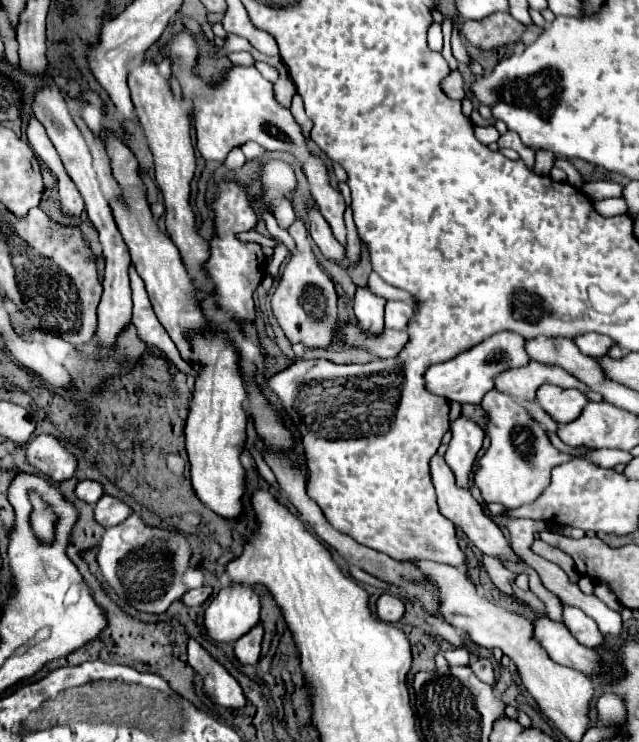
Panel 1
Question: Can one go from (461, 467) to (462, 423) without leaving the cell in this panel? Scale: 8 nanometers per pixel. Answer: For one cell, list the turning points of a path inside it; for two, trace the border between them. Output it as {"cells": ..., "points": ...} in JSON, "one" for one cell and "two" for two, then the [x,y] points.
{"cells":"one","points":[[462,467],[464,454]]}

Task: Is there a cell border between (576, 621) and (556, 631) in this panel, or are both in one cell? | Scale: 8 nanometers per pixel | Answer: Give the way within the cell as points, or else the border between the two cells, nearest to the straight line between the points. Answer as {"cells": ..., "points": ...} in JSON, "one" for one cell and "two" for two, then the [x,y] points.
{"cells":"two","points":[[563,622],[570,629],[572,636],[574,636],[574,638],[583,647],[594,649]]}

